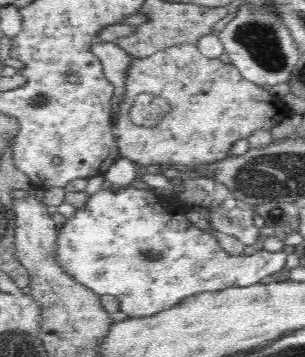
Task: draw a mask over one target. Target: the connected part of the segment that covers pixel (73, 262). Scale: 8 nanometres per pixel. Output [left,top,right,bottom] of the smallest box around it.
[54,158,286,318]

